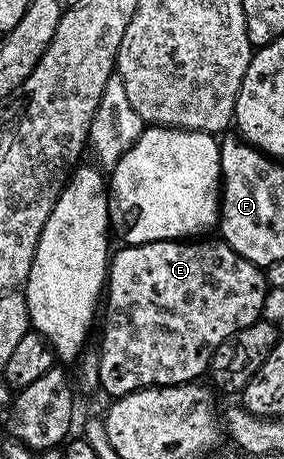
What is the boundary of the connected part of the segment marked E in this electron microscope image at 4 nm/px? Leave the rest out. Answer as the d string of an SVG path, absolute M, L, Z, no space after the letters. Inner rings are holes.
M170 240L168 242L148 242L147 244L143 244L142 246L131 246L128 244L122 245L120 248L121 251L114 253L112 257L110 257L107 263L107 285L103 290L103 314L105 310L105 327L101 330L101 346L99 346L99 380L101 381L100 389L102 391L109 393L108 396L110 399L116 400L122 398L123 396L127 396L131 392L135 392L136 390L145 390L149 386L183 386L186 384L193 384L198 381L197 378L200 374L204 375L209 368L209 362L213 359L213 353L215 352L215 348L219 348L219 344L223 344L223 340L227 340L228 338L233 338L235 336L235 332L239 332L243 328L247 328L251 324L255 324L261 318L261 309L263 308L263 300L265 299L265 291L267 289L267 283L265 280L265 272L264 269L260 266L256 266L251 260L247 260L243 256L239 256L239 252L235 252L231 247L226 244L223 240L216 240L217 242L201 242L205 240Z

